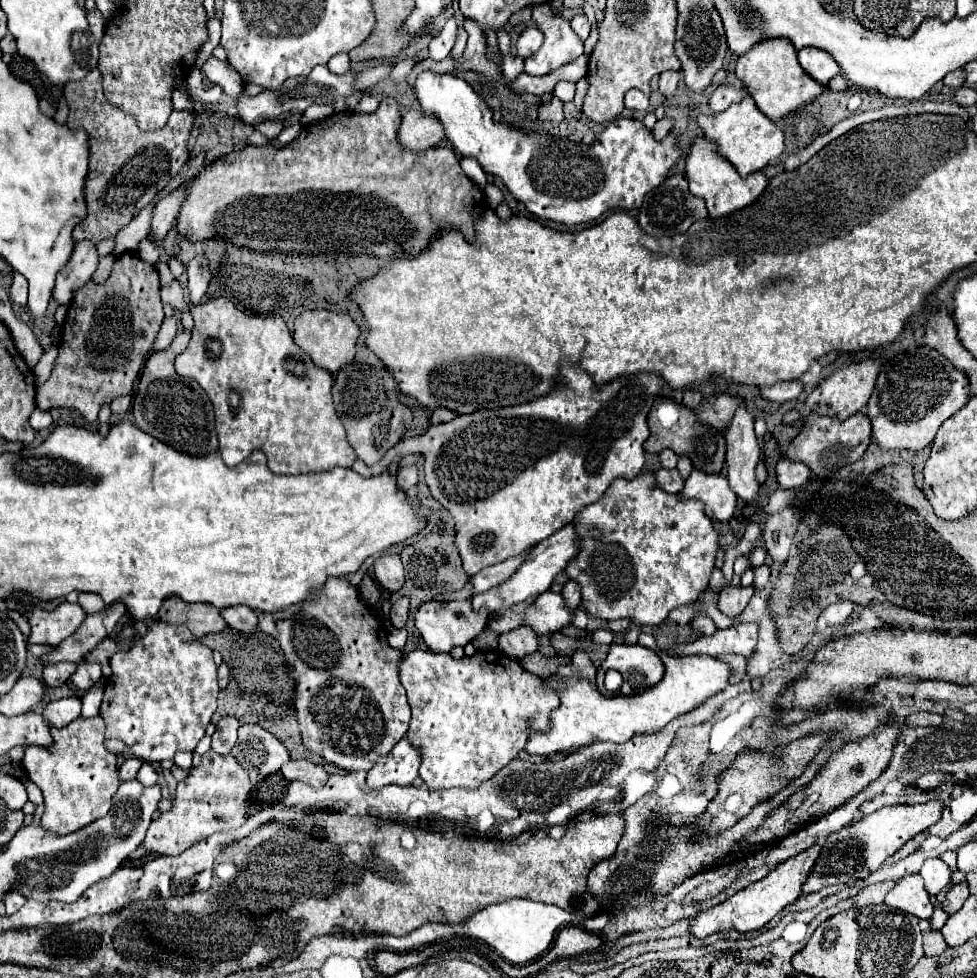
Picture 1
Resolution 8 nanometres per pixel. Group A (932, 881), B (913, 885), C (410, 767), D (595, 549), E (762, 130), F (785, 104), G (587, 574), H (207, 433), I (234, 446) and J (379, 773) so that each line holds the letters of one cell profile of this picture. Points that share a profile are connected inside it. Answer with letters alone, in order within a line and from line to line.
A
B
C J
D G
E
F
H
I

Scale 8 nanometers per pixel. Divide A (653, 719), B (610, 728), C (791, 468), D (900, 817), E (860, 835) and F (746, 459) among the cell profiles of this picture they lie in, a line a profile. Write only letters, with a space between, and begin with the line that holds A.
A B
C
D E
F

